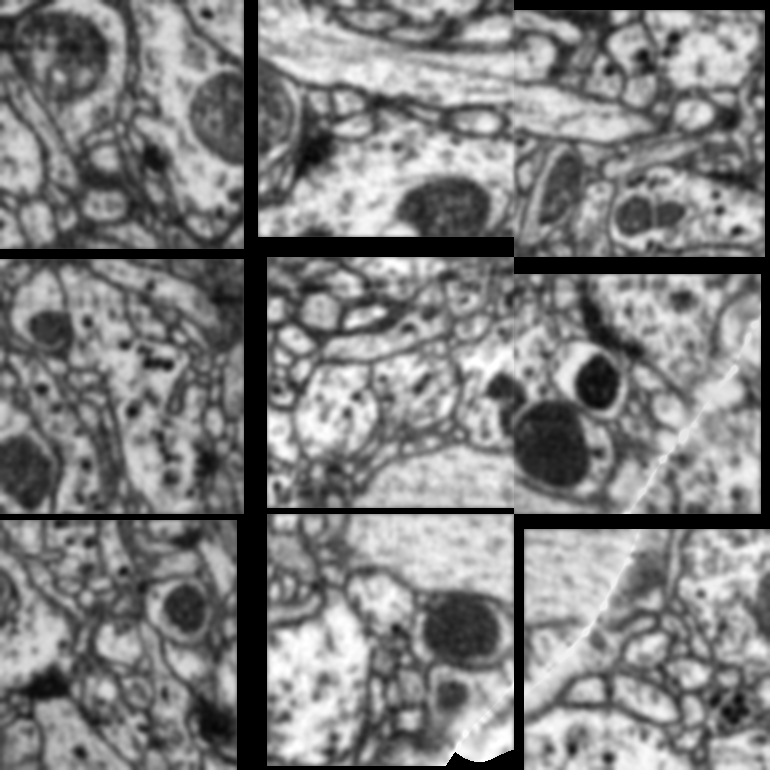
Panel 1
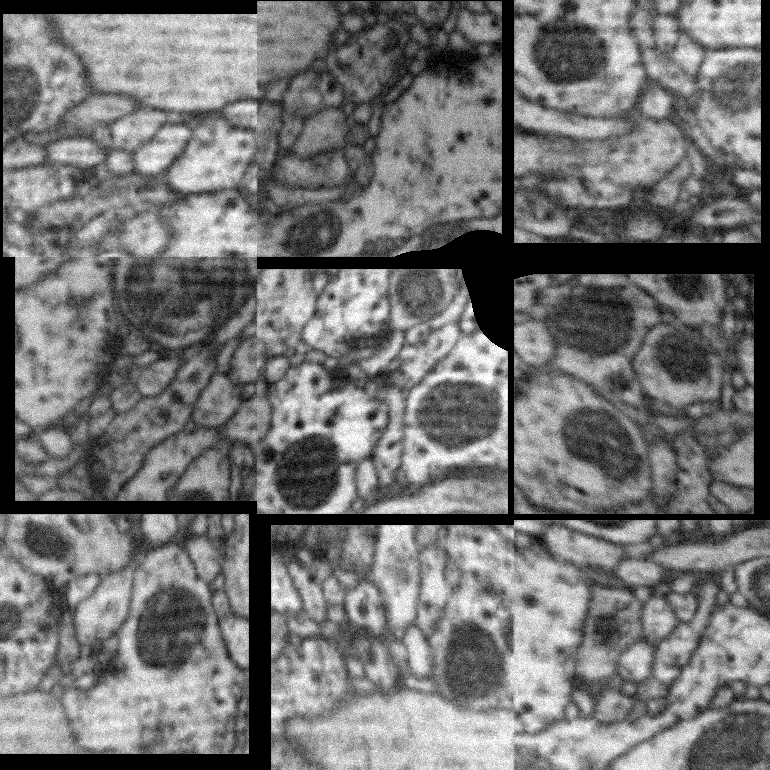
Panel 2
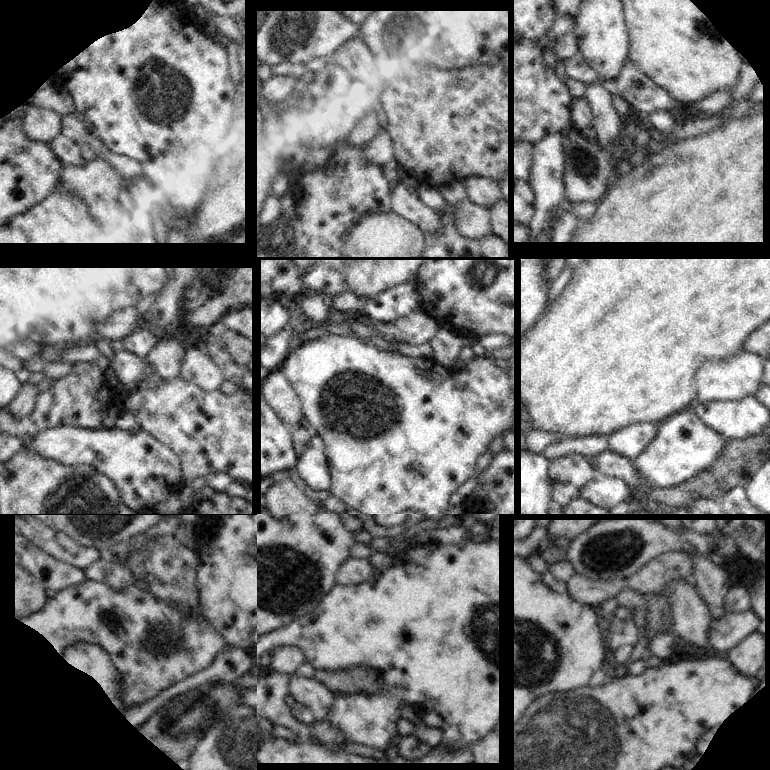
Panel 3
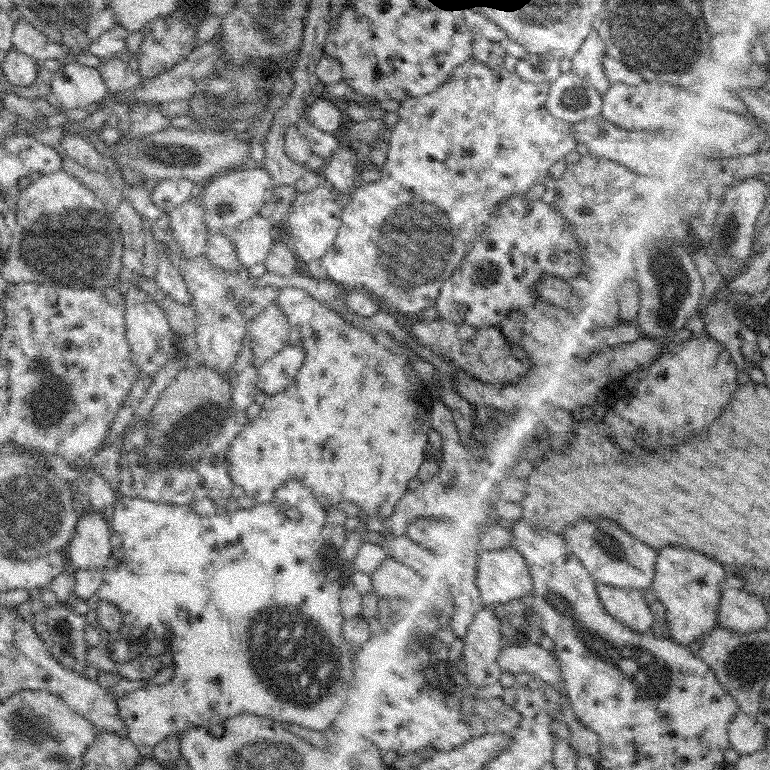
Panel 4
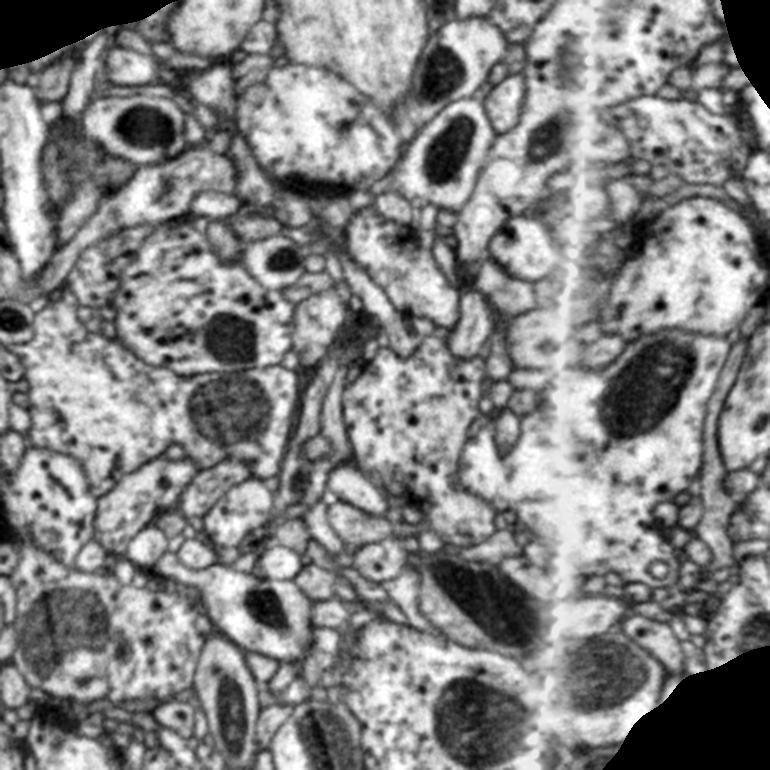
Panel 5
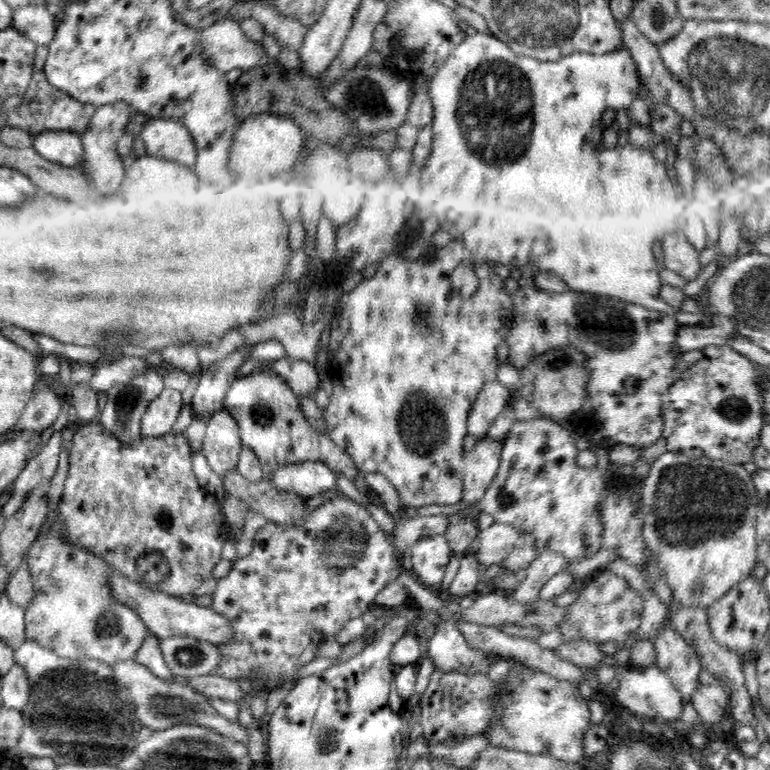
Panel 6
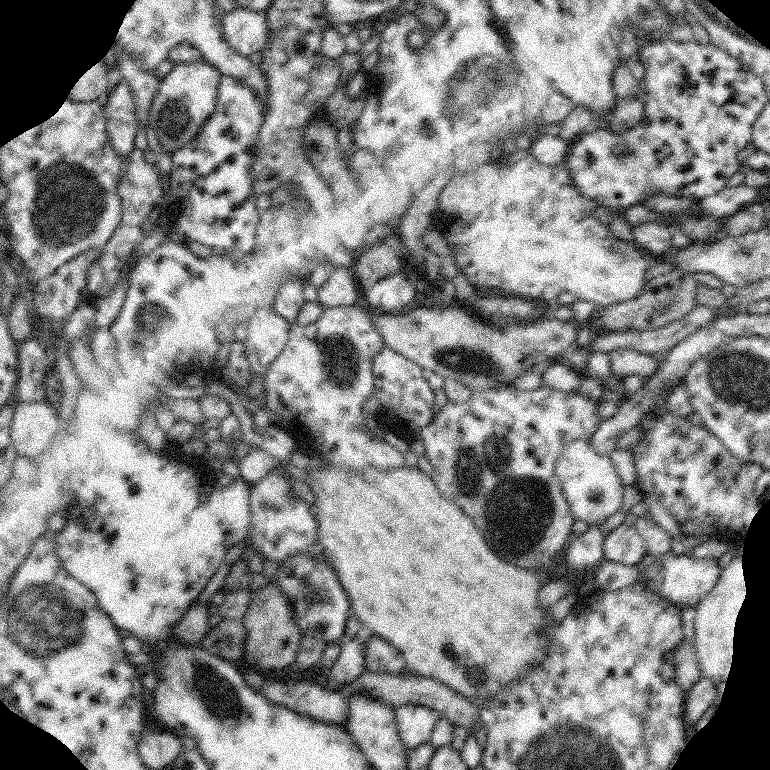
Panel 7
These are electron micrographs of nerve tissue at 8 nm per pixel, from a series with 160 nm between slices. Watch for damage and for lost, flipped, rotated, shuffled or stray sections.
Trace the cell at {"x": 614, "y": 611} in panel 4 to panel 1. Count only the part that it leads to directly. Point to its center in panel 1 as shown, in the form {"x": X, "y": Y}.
{"x": 650, "y": 651}

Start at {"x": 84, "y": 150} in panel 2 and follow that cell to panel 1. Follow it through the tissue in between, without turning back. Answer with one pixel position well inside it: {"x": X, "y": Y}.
{"x": 691, "y": 675}

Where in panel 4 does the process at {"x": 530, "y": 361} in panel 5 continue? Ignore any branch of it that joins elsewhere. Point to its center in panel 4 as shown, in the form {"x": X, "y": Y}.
{"x": 394, "y": 579}

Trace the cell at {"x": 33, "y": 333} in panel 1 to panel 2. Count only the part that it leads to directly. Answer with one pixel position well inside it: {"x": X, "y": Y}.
{"x": 421, "y": 283}

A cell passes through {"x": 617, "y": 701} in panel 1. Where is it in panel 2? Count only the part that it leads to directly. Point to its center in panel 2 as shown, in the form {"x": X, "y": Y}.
{"x": 218, "y": 153}

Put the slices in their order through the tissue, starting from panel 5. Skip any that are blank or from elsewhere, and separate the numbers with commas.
5, 4, 6, 3, 2, 7, 1

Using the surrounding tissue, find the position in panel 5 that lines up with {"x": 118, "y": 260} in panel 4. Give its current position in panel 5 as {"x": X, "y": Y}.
{"x": 339, "y": 683}

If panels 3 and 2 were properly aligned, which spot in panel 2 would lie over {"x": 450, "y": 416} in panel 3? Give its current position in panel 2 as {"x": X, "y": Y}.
{"x": 120, "y": 697}

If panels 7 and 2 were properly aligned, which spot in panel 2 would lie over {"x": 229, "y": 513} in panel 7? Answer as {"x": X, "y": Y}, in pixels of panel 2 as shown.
{"x": 400, "y": 108}

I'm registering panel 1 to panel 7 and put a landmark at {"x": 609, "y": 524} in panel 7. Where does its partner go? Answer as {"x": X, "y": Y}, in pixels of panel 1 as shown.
{"x": 623, "y": 382}

